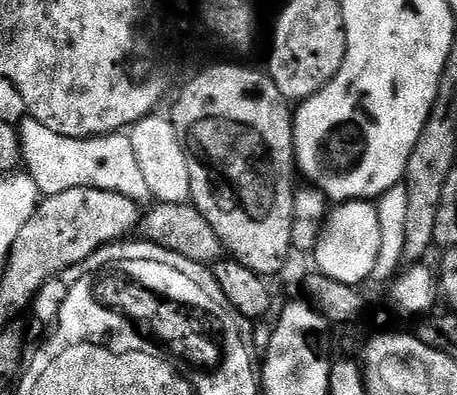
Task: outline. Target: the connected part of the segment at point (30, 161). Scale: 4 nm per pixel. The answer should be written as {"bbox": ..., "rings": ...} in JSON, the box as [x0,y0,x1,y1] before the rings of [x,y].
{"bbox":[18,116,152,204],"rings":[[[25,116],[18,127],[20,153],[26,173],[34,180],[41,195],[70,192],[70,188],[102,188],[102,192],[118,192],[138,204],[152,198],[146,175],[134,156],[134,144],[127,133],[104,134],[101,138],[67,138],[50,132],[46,124]]]}

